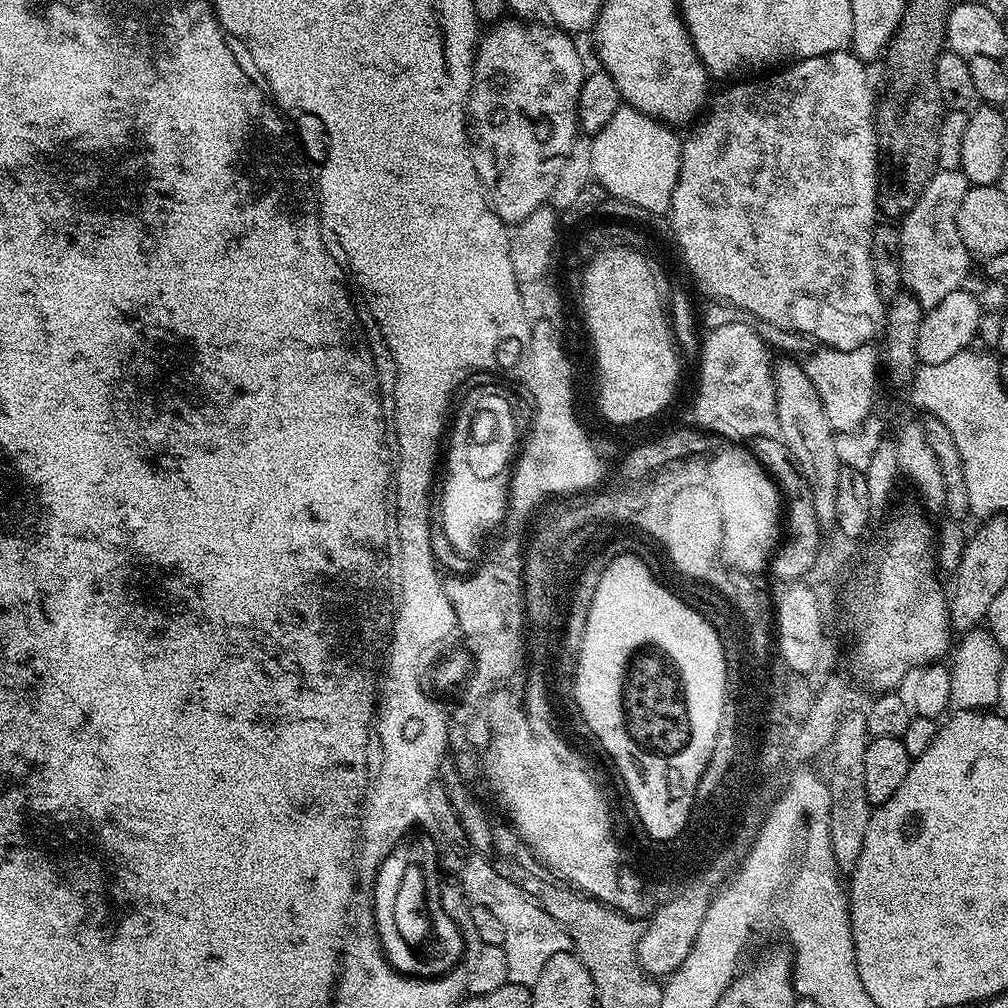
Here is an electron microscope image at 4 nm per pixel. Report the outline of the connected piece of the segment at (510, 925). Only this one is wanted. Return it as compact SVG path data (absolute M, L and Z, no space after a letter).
M484 854L469 855L466 866L458 873L458 882L472 904L486 907L502 924L508 983L531 986L538 982L538 974L542 974L546 962L550 962L554 954L573 951L572 939L568 931L529 892L500 873L495 863L488 859Z

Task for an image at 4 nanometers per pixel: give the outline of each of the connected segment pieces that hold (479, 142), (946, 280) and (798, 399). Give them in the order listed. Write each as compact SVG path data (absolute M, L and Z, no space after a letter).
M504 18L483 33L472 67L472 89L468 95L468 142L472 146L474 170L484 184L488 202L498 219L509 226L522 223L534 210L545 207L561 183L560 171L573 155L572 143L578 137L576 103L586 75L584 56L576 49L569 33L551 23L525 22Z
M940 168L926 182L926 190L922 190L918 202L899 221L903 287L926 310L937 308L943 300L957 295L968 276L968 267L974 264L958 235L958 206L962 206L969 187L966 174L959 168Z
M784 360L775 365L776 377L776 417L778 418L779 437L792 452L800 466L800 472L810 486L810 494L814 494L814 511L818 513L821 529L836 524L838 507L838 474L841 462L838 450L834 450L836 432L830 426L830 418L826 418L826 410L814 382L804 372L803 363L795 364L792 360Z

